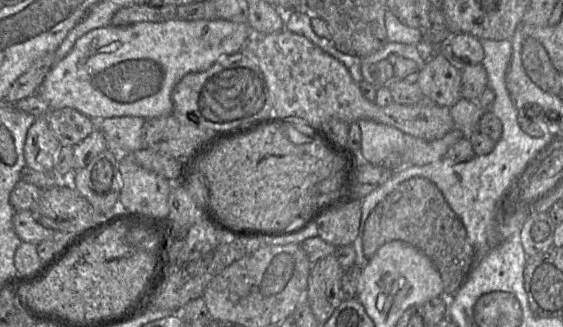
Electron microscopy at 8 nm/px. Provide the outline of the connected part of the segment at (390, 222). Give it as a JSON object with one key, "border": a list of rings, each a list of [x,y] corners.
{"border":[[[413,177],[400,183],[369,215],[363,234],[363,250],[368,261],[380,247],[394,240],[409,243],[432,261],[443,282],[443,296],[453,296],[472,267],[473,248],[462,221],[437,186],[426,178]]]}

